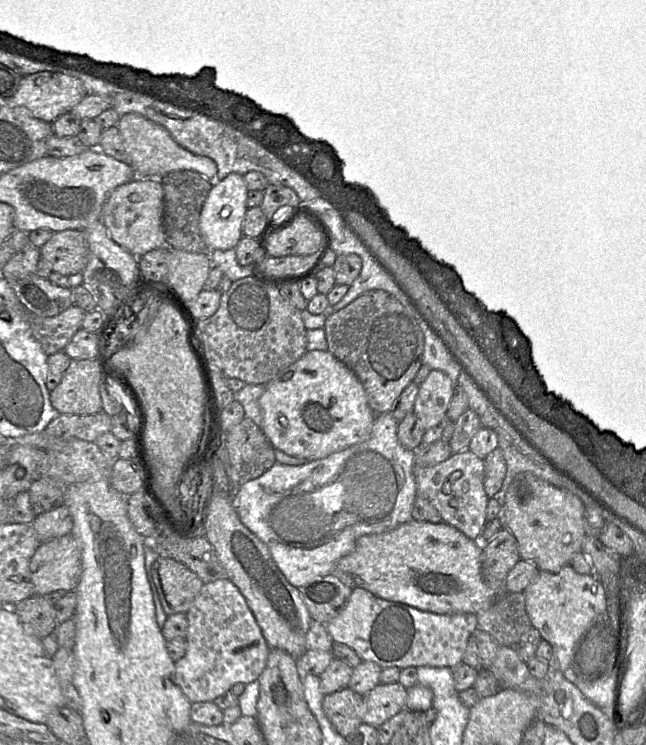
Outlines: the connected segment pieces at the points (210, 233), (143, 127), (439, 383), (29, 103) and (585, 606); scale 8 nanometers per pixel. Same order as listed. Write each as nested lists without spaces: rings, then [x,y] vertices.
[[[237,173],[227,175],[218,184],[213,185],[203,204],[199,229],[208,247],[208,251],[235,249],[243,236],[243,224],[246,215],[248,189],[244,177]]]
[[[127,113],[120,116],[117,124],[124,148],[129,155],[129,166],[135,172],[135,178],[160,179],[164,175],[181,170],[195,171],[207,180],[217,174],[215,162],[208,157],[201,157],[185,150],[172,138],[170,133],[159,124],[138,113]]]
[[[431,370],[420,385],[413,412],[426,430],[437,427],[446,416],[453,390],[451,379],[439,370]]]
[[[42,71],[23,76],[11,99],[25,108],[33,117],[52,123],[60,115],[70,112],[87,94],[80,80],[58,72]]]
[[[571,566],[558,572],[539,571],[536,578],[523,591],[526,612],[542,640],[551,644],[554,662],[551,669],[565,672],[569,669],[576,648],[592,625],[605,615],[605,588],[597,576],[578,574]]]

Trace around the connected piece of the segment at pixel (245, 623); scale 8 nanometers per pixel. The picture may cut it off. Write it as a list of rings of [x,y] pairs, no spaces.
[[[230,579],[204,583],[185,614],[188,619],[187,650],[184,657],[174,663],[175,680],[191,703],[213,702],[235,684],[247,685],[258,680],[266,667],[270,648],[245,597]]]

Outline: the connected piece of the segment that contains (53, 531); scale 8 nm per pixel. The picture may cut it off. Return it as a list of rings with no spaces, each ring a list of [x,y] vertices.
[[[60,504],[35,517],[32,526],[41,542],[71,534],[73,518],[69,508]]]

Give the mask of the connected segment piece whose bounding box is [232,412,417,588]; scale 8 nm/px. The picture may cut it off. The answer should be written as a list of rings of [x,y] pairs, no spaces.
[[[390,412],[378,414],[372,426],[371,436],[366,441],[351,445],[324,458],[307,461],[305,464],[286,465],[275,462],[270,469],[258,478],[249,480],[234,489],[232,503],[240,520],[267,545],[276,565],[293,586],[298,588],[314,581],[315,578],[331,574],[338,560],[354,550],[356,542],[361,536],[384,533],[412,519],[412,507],[417,496],[414,477],[415,451],[406,449],[399,442],[397,436],[399,423]]]

